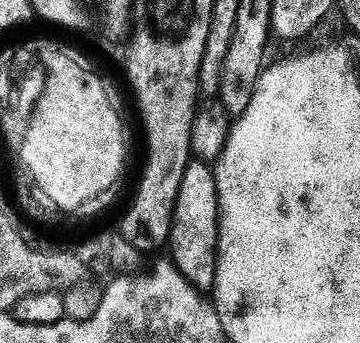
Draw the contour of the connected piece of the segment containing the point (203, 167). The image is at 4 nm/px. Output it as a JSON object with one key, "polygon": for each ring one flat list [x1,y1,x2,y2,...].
{"polygon":[[192,160,185,171,185,179,181,179,169,248,170,260,190,285,200,291,214,290,219,266,219,192,214,168,208,162]]}

